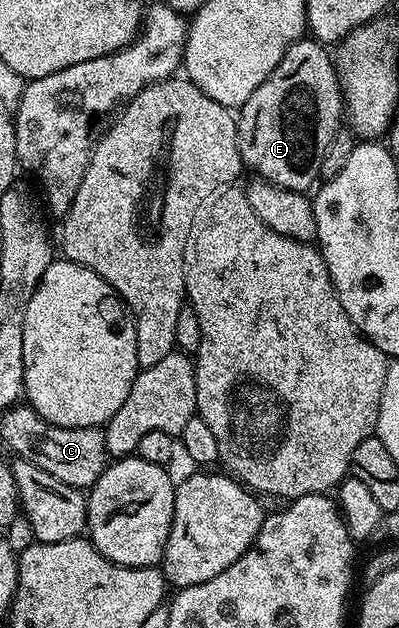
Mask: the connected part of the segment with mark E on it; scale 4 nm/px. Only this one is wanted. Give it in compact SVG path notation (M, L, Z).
M311 36L294 42L261 88L238 111L239 151L244 167L255 170L251 172L272 186L307 192L320 181L321 156L340 130L345 114L339 72L327 50L324 43Z

